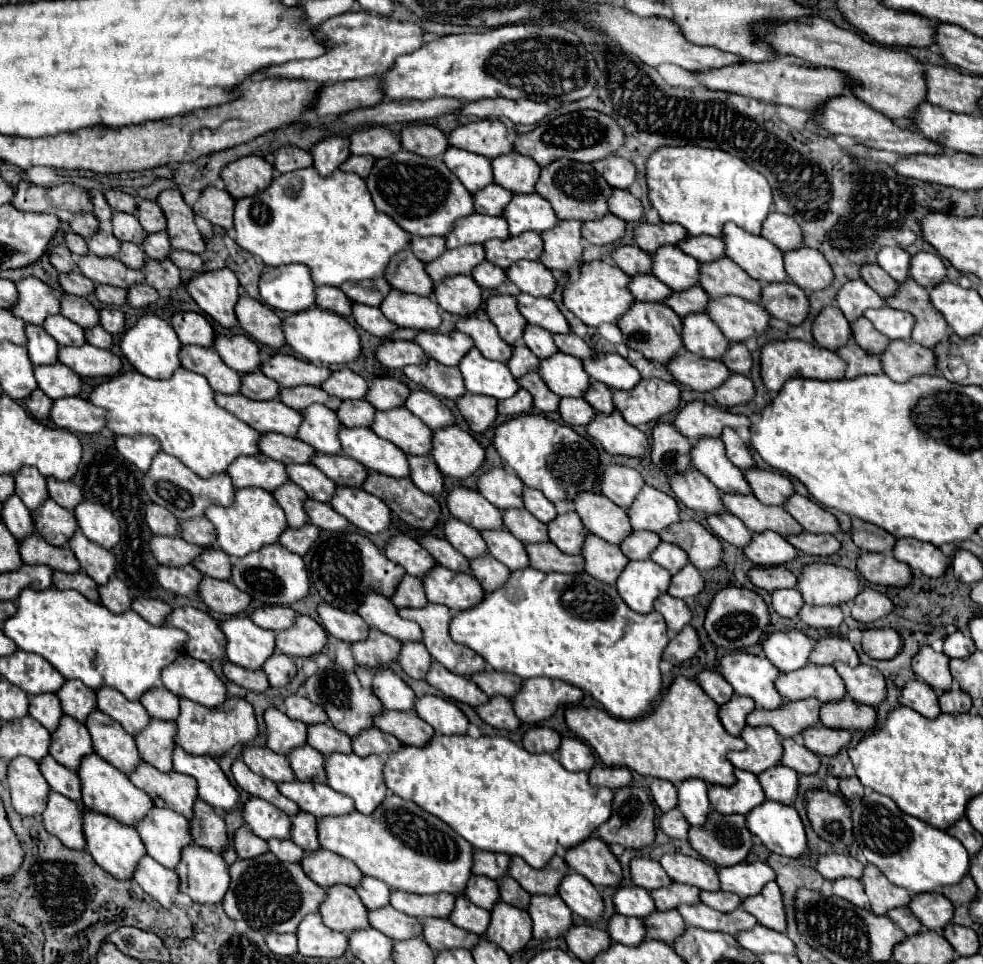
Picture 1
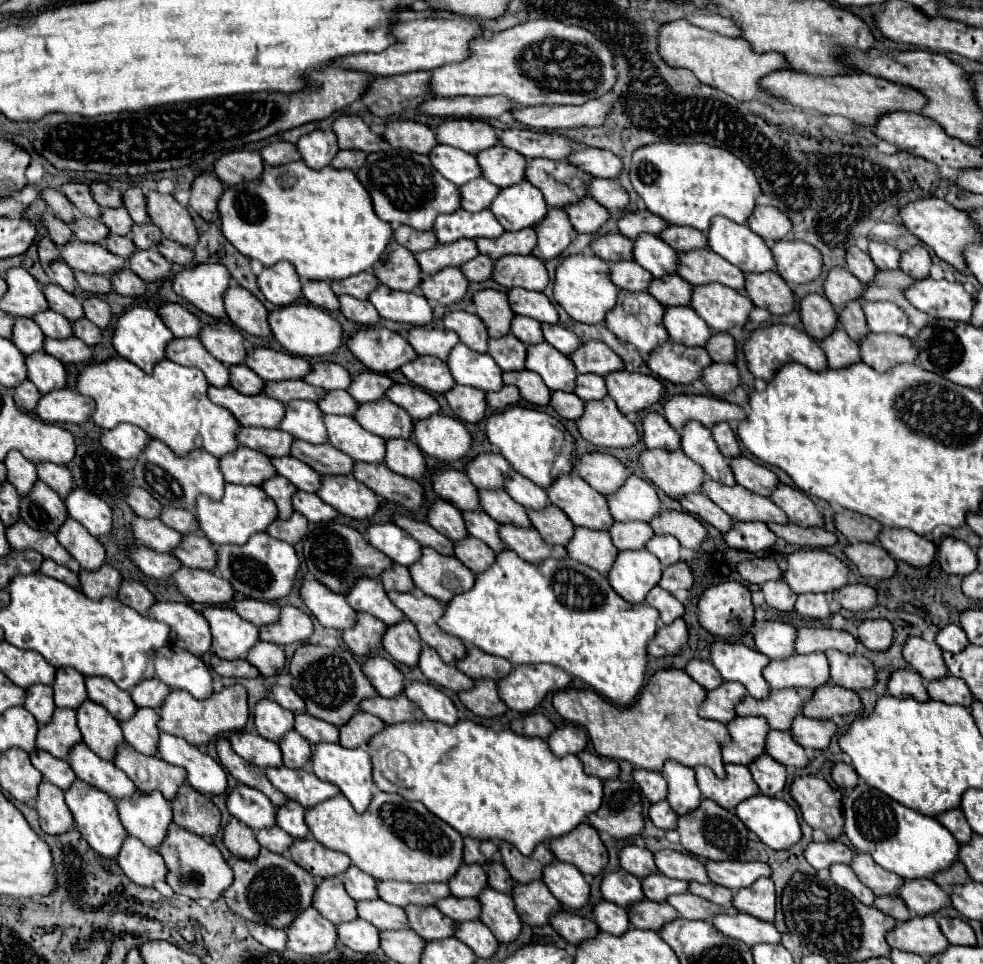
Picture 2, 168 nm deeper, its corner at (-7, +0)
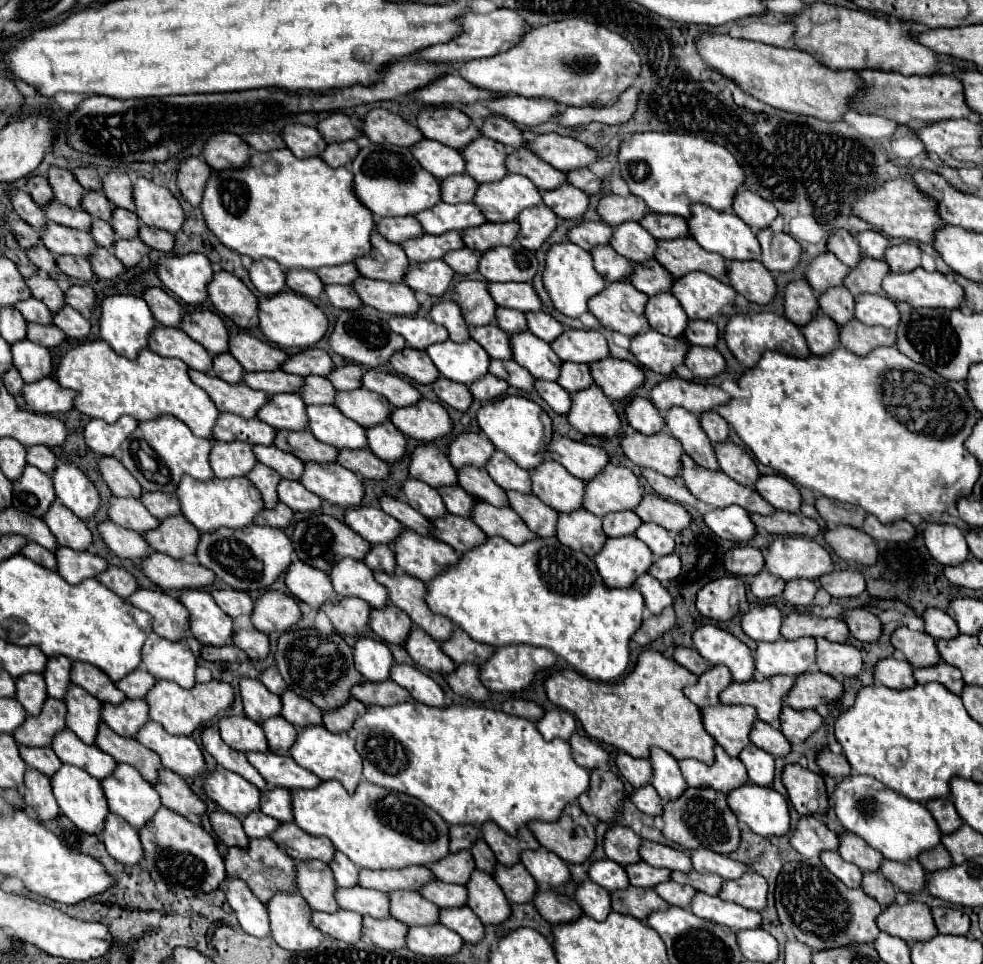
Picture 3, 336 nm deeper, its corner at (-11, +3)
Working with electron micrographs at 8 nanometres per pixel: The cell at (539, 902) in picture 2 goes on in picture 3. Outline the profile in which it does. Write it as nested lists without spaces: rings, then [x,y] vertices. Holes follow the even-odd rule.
[[[522,863],[512,867],[498,865],[494,871],[494,879],[512,903],[532,903],[538,893],[536,879],[528,873],[528,869],[524,869]]]

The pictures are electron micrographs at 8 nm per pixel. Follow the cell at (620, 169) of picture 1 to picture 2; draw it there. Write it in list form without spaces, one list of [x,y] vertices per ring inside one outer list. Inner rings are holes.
[[[600,148],[574,150],[566,160],[596,178],[616,178],[622,170],[622,160],[616,154]]]

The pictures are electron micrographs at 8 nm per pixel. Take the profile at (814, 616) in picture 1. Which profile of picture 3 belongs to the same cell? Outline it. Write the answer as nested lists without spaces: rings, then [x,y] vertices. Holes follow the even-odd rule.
[[[796,579],[796,581],[788,581],[786,589],[782,593],[782,597],[792,603],[792,605],[800,605],[800,607],[808,607],[814,603],[814,595],[818,591],[818,583],[816,581],[808,581],[808,579]]]

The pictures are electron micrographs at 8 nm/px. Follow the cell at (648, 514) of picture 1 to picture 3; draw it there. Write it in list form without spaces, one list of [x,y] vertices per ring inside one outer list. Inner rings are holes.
[[[608,465],[598,477],[586,483],[584,507],[604,517],[616,511],[634,511],[638,501],[642,501],[644,489],[640,479],[626,467]]]

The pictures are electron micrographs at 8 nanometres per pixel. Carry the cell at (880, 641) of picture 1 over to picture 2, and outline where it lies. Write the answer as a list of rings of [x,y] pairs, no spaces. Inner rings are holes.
[[[864,620],[858,626],[858,640],[870,650],[884,650],[892,644],[892,624],[888,620]]]

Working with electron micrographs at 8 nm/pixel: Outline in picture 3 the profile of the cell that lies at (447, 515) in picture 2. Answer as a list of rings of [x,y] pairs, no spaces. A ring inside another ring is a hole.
[[[410,479],[410,481],[406,481],[402,485],[402,491],[406,495],[408,505],[412,505],[424,517],[428,517],[428,519],[440,519],[440,517],[448,515],[448,509],[444,505],[440,493],[434,487],[424,485],[424,483],[416,481],[416,479]]]

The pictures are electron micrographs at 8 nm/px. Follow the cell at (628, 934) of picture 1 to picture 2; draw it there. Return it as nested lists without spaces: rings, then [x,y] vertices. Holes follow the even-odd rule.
[[[600,900],[598,904],[594,904],[592,914],[594,914],[596,926],[614,936],[620,936],[630,926],[626,910],[622,906],[606,902],[606,900]]]

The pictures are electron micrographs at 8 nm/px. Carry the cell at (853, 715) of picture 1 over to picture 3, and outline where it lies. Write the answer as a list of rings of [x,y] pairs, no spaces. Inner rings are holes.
[[[812,671],[812,673],[802,673],[792,687],[792,691],[786,697],[786,703],[792,709],[804,711],[804,709],[816,709],[818,705],[828,705],[844,695],[844,685],[822,673],[822,671]]]

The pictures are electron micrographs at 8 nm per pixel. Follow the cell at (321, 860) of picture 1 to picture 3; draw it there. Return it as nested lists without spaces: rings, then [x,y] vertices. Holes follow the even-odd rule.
[[[282,823],[270,835],[270,839],[296,861],[318,859],[330,865],[330,859],[336,853],[334,845],[326,837],[314,837],[310,833],[304,833],[296,823]]]

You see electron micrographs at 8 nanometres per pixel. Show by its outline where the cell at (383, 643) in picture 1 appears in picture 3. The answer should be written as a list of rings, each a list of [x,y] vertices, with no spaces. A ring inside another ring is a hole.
[[[344,597],[336,605],[324,605],[324,613],[330,617],[340,635],[362,637],[368,629],[372,607],[358,597]]]

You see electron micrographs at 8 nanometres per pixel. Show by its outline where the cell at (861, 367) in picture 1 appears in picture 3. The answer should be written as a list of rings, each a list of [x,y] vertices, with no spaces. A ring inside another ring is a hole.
[[[818,313],[814,321],[810,321],[802,329],[802,333],[814,355],[822,357],[822,355],[832,353],[836,347],[840,347],[840,327],[828,315]]]

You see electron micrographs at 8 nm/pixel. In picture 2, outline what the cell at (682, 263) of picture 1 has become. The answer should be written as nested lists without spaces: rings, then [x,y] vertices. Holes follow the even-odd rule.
[[[640,234],[634,240],[632,256],[634,262],[646,268],[654,278],[674,274],[676,270],[676,252],[654,234]]]

